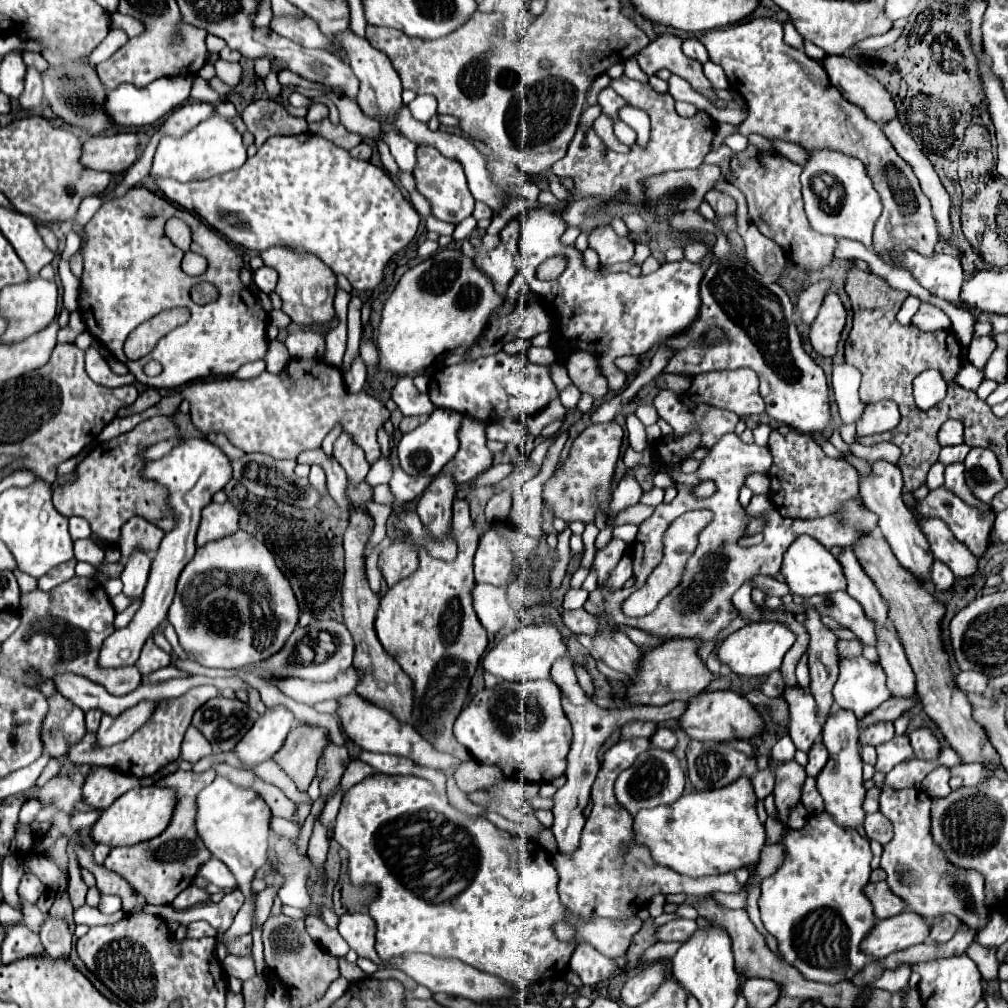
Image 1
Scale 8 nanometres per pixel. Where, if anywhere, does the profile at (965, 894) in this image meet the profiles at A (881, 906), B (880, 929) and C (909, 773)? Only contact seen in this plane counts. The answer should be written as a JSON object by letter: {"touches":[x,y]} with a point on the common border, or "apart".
{"A":{"touches":[896,894]},"B":{"touches":[919,914]},"C":{"touches":[902,788]}}

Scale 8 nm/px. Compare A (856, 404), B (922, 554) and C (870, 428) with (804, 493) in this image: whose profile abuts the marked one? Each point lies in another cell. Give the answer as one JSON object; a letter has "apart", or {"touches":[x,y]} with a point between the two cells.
{"A":"apart","B":{"touches":[858,487]},"C":"apart"}

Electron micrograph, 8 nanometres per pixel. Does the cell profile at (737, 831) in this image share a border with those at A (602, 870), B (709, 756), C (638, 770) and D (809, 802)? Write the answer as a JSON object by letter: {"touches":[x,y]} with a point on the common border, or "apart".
{"A":{"touches":[671,868]},"B":{"touches":[729,784]},"C":{"touches":[659,806]},"D":"apart"}

